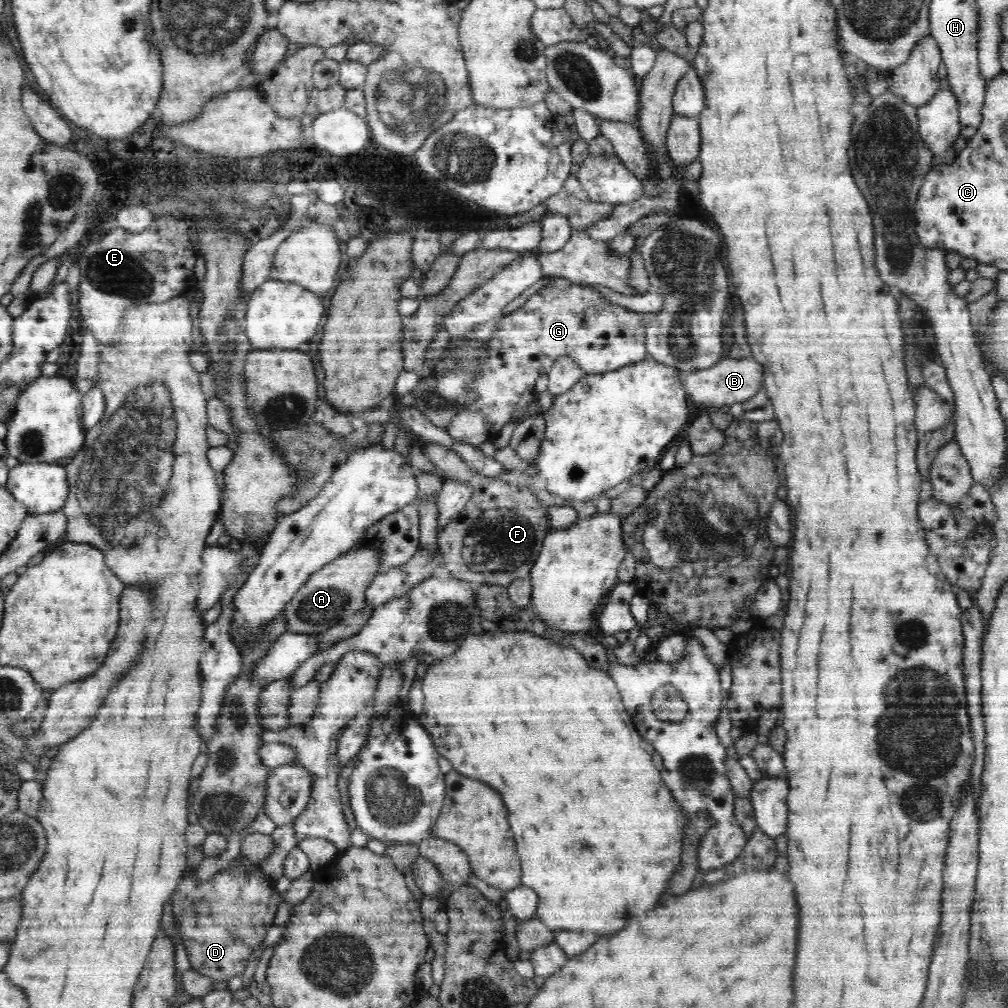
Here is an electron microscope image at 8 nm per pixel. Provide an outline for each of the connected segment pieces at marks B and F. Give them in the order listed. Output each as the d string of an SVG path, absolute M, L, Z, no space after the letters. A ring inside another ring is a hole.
M728 357L710 368L690 372L682 385L686 389L688 398L698 403L698 405L713 410L750 400L756 392L764 389L764 376L766 376L766 367L762 363L756 362L753 357L739 360Z
M415 437L412 443L422 449L445 480L461 482L472 489L471 499L458 514L451 518L449 524L438 536L438 551L443 555L443 562L450 574L474 585L488 583L488 585L500 585L507 588L512 583L529 582L532 565L536 562L544 538L551 531L550 524L547 524L546 507L534 497L532 490L528 487L513 487L496 477L474 473L464 463L463 458L448 449L446 445L435 444L420 437Z

